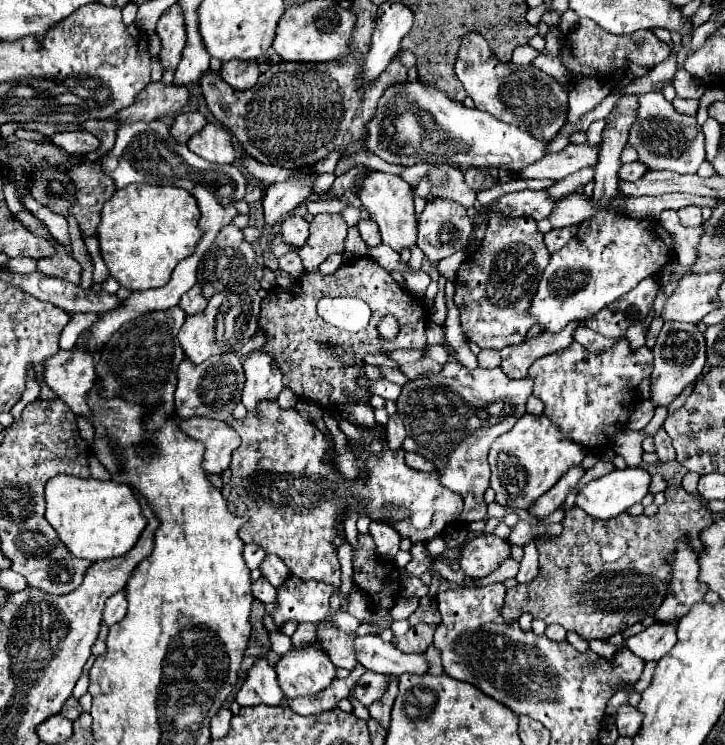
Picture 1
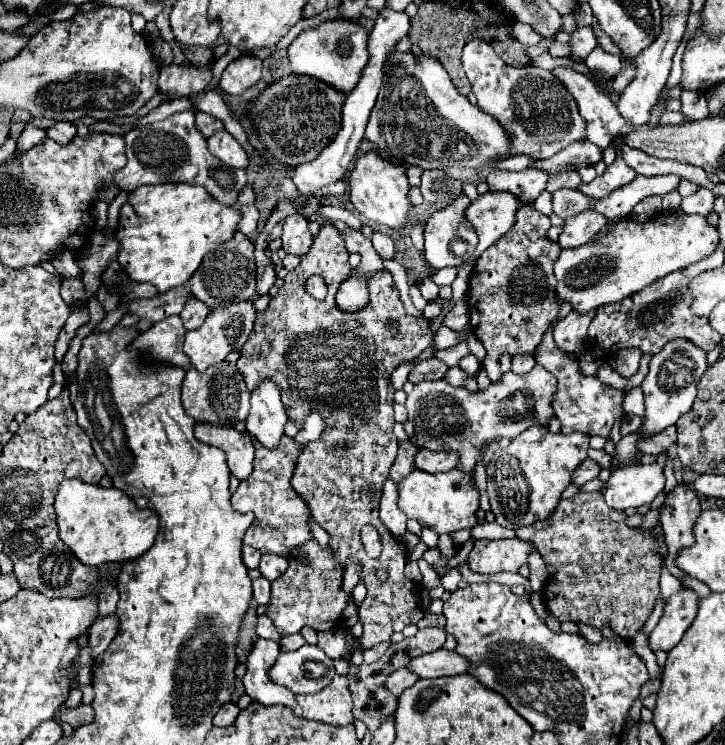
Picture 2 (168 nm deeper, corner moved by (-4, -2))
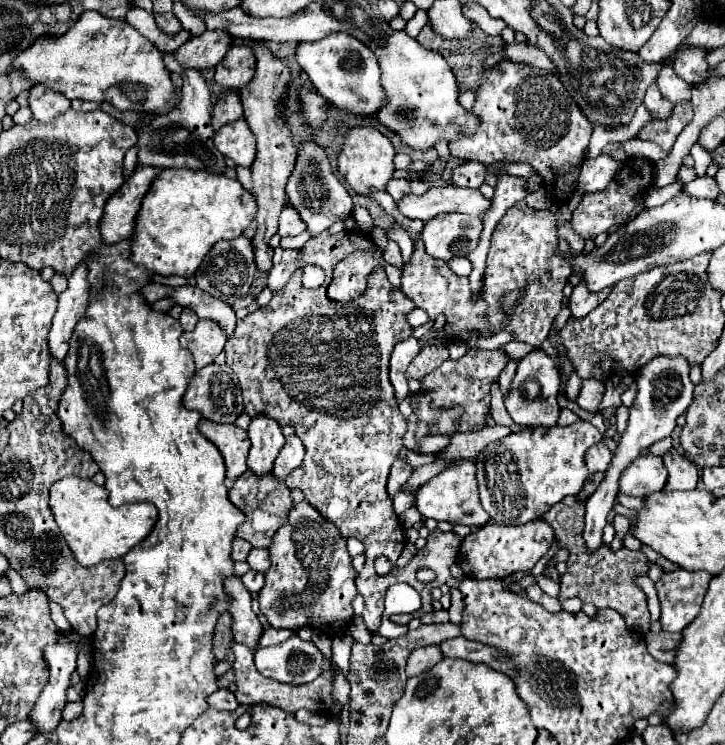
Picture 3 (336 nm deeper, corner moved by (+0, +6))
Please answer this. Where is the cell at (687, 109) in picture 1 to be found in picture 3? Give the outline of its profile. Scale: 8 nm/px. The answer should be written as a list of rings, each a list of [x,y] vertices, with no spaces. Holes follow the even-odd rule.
[[[651,84],[645,92],[645,98],[643,98],[643,104],[645,108],[659,120],[665,120],[671,116],[671,110],[673,110],[673,104],[669,100],[665,100],[657,88],[657,84]]]

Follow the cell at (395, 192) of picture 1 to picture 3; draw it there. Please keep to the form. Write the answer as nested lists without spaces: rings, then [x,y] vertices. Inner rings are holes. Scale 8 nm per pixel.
[[[363,126],[361,128],[353,128],[345,136],[345,144],[343,144],[343,150],[341,150],[339,160],[337,160],[339,174],[343,176],[343,180],[347,182],[347,186],[355,194],[371,198],[373,196],[371,190],[385,192],[387,182],[393,178],[393,172],[395,172],[393,158],[395,158],[395,154],[397,152],[395,152],[391,140],[385,138],[379,130],[375,130],[375,128],[363,128]]]

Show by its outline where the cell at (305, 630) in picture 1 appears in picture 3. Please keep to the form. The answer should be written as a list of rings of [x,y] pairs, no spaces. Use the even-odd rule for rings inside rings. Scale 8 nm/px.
[[[269,628],[265,630],[265,636],[261,636],[261,648],[263,646],[275,646],[275,644],[281,644],[285,642],[287,638],[295,636],[293,630],[277,630],[277,628]]]

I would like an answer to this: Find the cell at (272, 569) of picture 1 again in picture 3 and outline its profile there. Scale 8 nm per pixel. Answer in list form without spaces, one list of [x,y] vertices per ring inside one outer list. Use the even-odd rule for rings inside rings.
[[[253,548],[251,554],[247,556],[247,564],[257,570],[257,572],[265,572],[269,566],[271,566],[271,560],[269,560],[269,550],[267,548]]]

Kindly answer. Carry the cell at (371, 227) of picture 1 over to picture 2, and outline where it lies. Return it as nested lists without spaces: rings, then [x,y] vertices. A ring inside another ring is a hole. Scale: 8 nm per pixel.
[[[375,232],[373,238],[371,238],[377,254],[383,258],[383,260],[393,260],[395,256],[395,246],[393,246],[393,240],[387,236],[387,234],[381,234],[381,232]]]

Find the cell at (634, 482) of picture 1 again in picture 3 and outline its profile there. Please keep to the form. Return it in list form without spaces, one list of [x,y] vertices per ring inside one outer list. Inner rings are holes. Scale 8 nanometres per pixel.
[[[645,454],[635,458],[619,476],[619,494],[645,498],[659,492],[667,482],[667,468],[661,456]]]

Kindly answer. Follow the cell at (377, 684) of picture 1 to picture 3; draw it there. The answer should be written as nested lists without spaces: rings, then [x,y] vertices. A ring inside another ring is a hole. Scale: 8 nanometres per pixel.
[[[425,646],[425,648],[417,648],[417,650],[415,650],[415,652],[411,652],[411,656],[409,656],[407,666],[405,666],[405,672],[407,672],[407,676],[409,676],[409,678],[419,676],[421,672],[429,670],[431,666],[435,666],[439,660],[441,660],[439,646]]]

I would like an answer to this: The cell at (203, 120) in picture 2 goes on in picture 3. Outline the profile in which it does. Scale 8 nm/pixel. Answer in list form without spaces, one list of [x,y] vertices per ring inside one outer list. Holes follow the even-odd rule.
[[[223,92],[213,108],[213,116],[211,116],[211,126],[213,128],[221,128],[223,124],[229,124],[233,120],[239,120],[243,116],[243,108],[241,108],[241,100],[235,92]]]

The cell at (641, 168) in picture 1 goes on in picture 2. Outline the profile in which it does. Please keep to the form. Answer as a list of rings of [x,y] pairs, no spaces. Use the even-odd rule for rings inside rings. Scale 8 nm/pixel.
[[[617,156],[617,160],[615,160],[611,166],[607,166],[601,176],[597,176],[597,178],[595,178],[593,182],[589,182],[589,184],[581,182],[581,184],[577,186],[577,190],[583,192],[583,194],[587,194],[587,196],[593,198],[593,200],[601,200],[601,198],[605,198],[607,194],[611,194],[613,190],[617,190],[617,188],[629,184],[633,178],[635,178],[635,170],[631,170],[631,168],[625,164],[625,160],[623,160],[621,156]]]

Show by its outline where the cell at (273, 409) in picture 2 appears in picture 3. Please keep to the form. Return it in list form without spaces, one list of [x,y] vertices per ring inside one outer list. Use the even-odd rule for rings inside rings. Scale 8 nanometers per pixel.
[[[253,416],[249,424],[249,440],[251,440],[251,452],[247,458],[247,464],[253,474],[263,476],[273,470],[273,460],[277,458],[279,450],[285,444],[285,436],[281,432],[281,426],[277,420],[269,416]]]

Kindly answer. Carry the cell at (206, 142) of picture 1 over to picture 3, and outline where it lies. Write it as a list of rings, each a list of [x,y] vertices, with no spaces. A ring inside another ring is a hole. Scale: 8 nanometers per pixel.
[[[237,120],[233,124],[221,126],[215,132],[213,144],[223,156],[231,158],[237,166],[251,166],[257,154],[255,136],[245,124],[245,120]]]

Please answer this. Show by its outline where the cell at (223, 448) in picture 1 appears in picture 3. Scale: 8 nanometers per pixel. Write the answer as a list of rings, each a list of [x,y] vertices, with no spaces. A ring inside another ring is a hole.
[[[203,418],[199,422],[199,432],[221,450],[227,466],[227,476],[231,480],[237,480],[247,472],[247,452],[251,444],[245,430],[235,424],[217,424]]]

